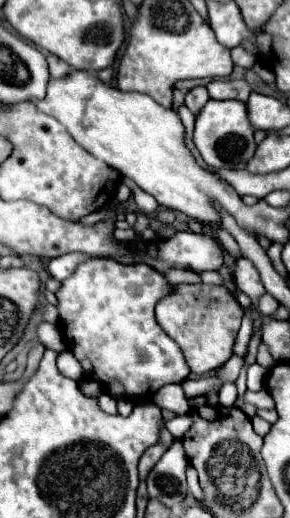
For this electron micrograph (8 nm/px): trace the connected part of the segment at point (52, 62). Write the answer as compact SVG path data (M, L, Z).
M49 54L47 62L49 62L49 72L51 72L53 78L65 78L71 72L71 68L61 58L57 58L57 56Z

